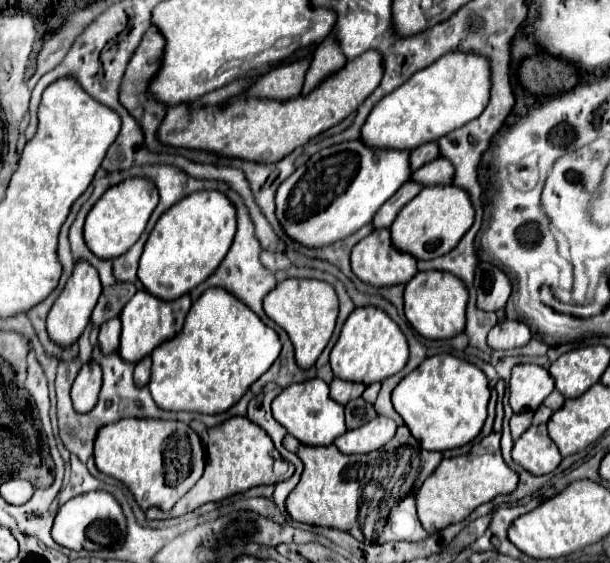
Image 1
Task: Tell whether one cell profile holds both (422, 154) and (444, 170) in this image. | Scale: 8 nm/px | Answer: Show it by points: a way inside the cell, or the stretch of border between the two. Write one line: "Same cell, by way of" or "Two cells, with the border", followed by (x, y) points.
Two cells, with the border (412, 171), (418, 170), (419, 168), (421, 168), (422, 165), (427, 164), (427, 162), (430, 162), (432, 159), (438, 158), (440, 155)

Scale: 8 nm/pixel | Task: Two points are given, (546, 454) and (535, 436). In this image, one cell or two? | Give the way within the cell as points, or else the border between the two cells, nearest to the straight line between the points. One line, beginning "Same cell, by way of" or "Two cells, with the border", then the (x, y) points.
Same cell, by way of (533, 451)

